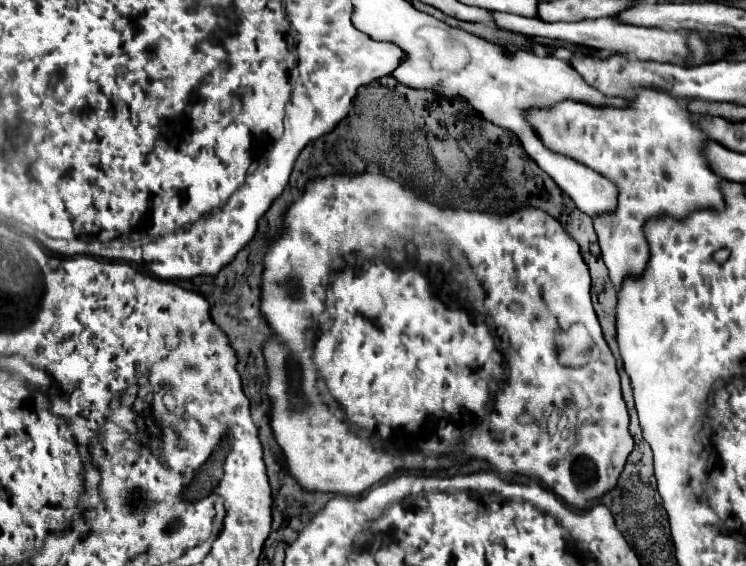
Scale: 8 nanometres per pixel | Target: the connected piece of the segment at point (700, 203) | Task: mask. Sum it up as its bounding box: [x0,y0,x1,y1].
[526,88,724,288]

